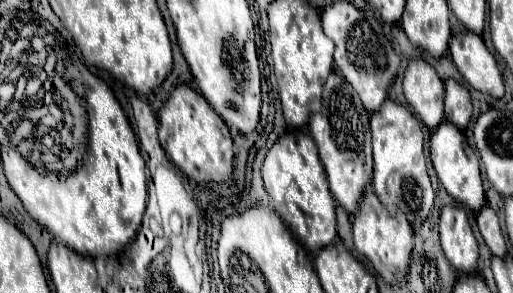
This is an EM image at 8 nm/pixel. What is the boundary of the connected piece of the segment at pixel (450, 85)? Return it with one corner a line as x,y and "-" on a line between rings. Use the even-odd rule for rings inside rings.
453,79
445,81
445,117
447,117
447,121
453,123
457,129
465,131
471,121
471,115
473,115
473,105
471,105
469,91

